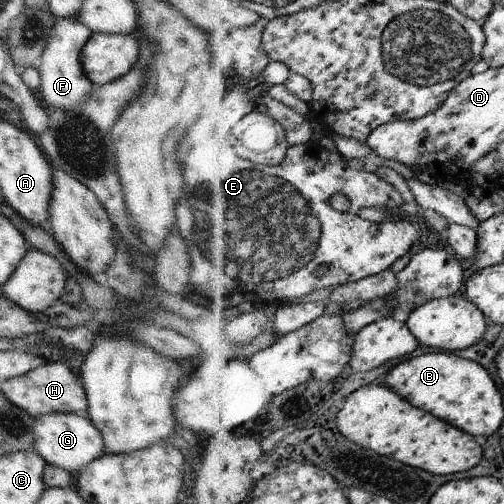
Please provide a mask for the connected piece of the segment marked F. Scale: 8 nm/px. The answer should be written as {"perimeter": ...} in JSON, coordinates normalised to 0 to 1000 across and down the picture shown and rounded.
{"perimeter":[[[157,32],[111,36],[95,87],[75,127],[79,183],[99,212],[141,216],[183,183],[185,163],[165,141],[159,119],[159,105],[183,65],[185,62],[157,38]]]}

